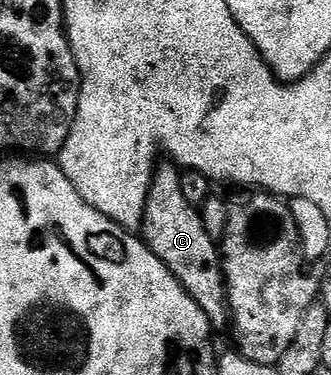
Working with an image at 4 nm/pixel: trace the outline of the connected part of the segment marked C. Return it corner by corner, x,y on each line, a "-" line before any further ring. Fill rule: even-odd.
173,162
158,163
147,194
145,217
141,223
146,246
171,270
171,274
187,290
187,294
207,314
214,329
228,329
231,324
229,295
225,292
225,276
221,272
221,253
218,241
207,234
200,211
187,202
183,195
183,182
178,165

